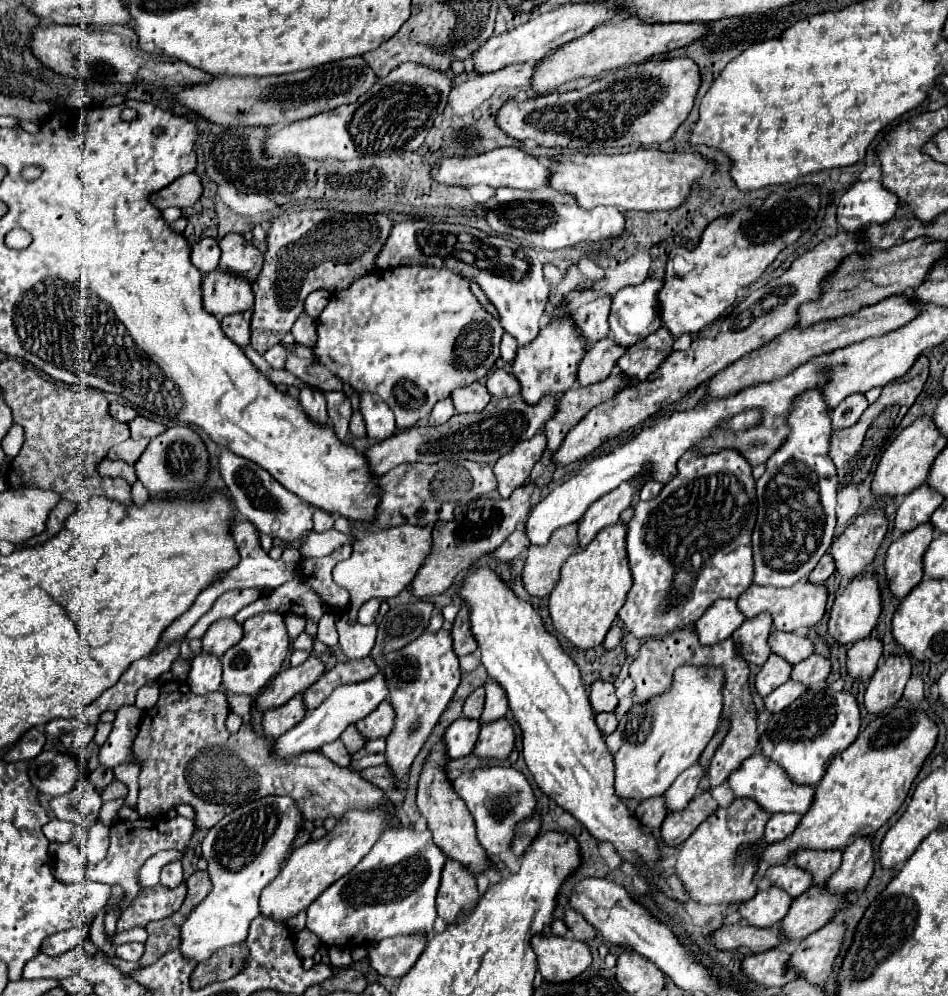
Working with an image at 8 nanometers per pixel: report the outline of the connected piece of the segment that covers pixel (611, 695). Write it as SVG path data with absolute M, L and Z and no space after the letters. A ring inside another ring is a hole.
M593 682L591 686L591 706L595 712L613 712L617 708L617 696L615 696L615 686L611 682Z

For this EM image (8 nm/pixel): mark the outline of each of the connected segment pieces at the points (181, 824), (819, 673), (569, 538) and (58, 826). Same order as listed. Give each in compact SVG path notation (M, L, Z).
M183 816L177 818L147 818L147 820L135 820L135 822L117 822L111 826L111 844L107 856L97 862L87 866L85 878L95 880L95 882L109 882L109 884L119 884L125 890L125 900L119 906L113 906L115 912L119 912L125 904L131 902L131 898L141 890L139 884L135 884L135 870L143 866L143 862L153 856L159 850L185 850L191 836L195 832L195 822Z
M813 654L811 658L793 666L791 680L799 680L807 686L815 686L817 682L825 680L829 676L829 672L831 672L831 660L827 660L821 654Z
M577 524L557 528L545 546L531 546L527 552L527 562L521 574L523 586L531 596L549 596L559 580L559 570L563 562L579 550L575 544Z
M55 818L43 826L43 834L49 842L69 842L71 830L73 830L71 822L63 822L63 820L55 820Z

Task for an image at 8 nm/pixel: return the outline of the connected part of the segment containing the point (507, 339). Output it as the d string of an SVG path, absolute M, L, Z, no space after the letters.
M503 334L503 340L501 340L501 358L503 362L513 362L515 354L517 354L517 340L511 336L511 334Z

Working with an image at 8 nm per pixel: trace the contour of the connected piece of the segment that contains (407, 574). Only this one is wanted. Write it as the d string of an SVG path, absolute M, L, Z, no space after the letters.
M395 526L383 528L379 532L357 532L355 542L351 544L353 552L347 560L341 560L333 570L333 580L347 588L351 594L349 618L351 622L357 620L357 610L371 598L387 600L397 596L403 588L411 584L417 570L421 568L429 548L431 548L431 528L417 528L417 526Z

